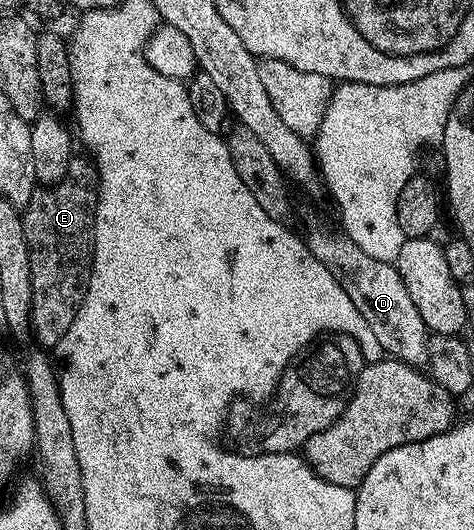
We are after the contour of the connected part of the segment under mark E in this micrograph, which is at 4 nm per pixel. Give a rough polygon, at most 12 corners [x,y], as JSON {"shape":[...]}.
{"shape":[[72,156],[22,209],[30,332],[58,346],[85,299],[99,170]]}

